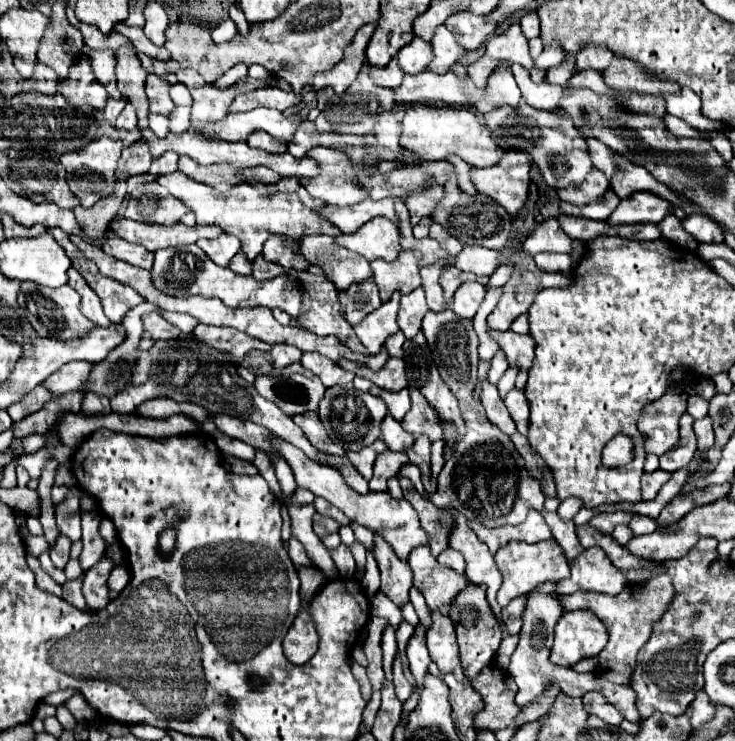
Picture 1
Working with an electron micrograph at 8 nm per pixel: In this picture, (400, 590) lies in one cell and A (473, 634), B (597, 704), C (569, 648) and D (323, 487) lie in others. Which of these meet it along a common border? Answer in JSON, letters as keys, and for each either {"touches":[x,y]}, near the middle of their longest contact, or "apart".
{"A":"apart","B":"apart","C":"apart","D":{"touches":[390,545]}}

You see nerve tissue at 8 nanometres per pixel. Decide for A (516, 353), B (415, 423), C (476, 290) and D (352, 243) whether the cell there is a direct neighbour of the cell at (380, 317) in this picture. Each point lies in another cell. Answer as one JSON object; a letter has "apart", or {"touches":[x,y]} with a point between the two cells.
{"A":"apart","B":"apart","C":"apart","D":"apart"}

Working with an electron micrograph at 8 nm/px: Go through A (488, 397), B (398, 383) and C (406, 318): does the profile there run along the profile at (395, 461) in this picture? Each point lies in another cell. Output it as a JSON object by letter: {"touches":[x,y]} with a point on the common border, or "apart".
{"A":"apart","B":"apart","C":"apart"}

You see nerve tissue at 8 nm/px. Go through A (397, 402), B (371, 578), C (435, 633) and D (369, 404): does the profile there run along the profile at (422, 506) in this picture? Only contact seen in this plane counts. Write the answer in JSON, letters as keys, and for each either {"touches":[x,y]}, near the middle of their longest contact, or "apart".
{"A":"apart","B":"apart","C":"apart","D":"apart"}

